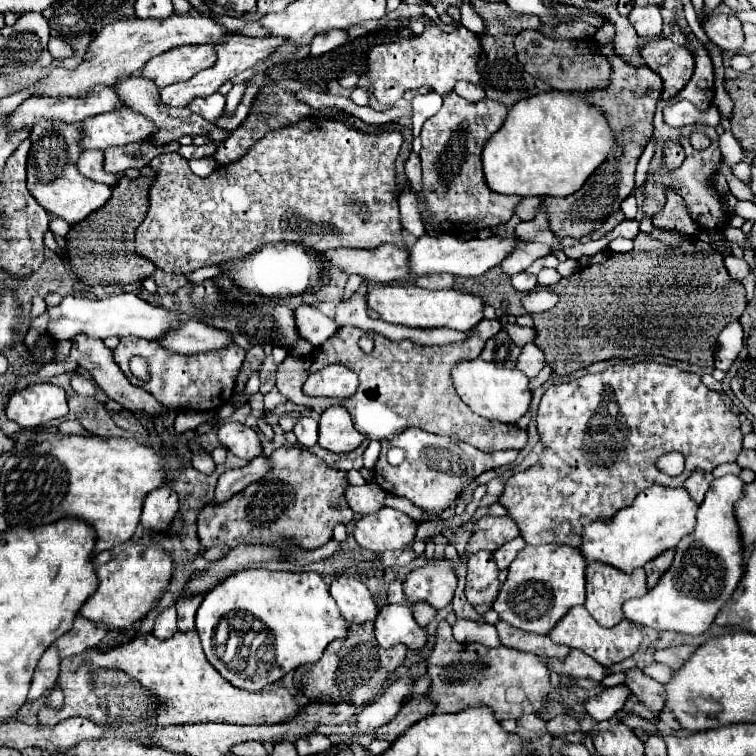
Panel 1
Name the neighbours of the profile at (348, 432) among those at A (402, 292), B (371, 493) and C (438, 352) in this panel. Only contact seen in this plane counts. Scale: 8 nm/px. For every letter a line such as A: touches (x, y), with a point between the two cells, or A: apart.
A: apart
B: apart
C: touches (350, 416)

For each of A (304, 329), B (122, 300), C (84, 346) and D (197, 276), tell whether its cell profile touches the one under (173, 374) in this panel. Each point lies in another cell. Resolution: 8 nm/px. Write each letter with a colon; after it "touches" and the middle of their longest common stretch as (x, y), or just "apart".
A: apart
B: touches (140, 338)
C: touches (135, 384)
D: apart

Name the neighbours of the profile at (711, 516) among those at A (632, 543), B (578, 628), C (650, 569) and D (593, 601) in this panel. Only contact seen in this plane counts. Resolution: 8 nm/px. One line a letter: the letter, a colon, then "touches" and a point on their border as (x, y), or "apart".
A: touches (692, 529)
B: touches (633, 622)
C: touches (664, 571)
D: touches (631, 598)

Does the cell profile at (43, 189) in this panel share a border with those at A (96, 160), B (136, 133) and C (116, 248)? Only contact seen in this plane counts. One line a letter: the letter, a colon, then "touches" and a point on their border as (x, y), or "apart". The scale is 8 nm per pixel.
A: touches (87, 176)
B: touches (81, 136)
C: touches (96, 209)

